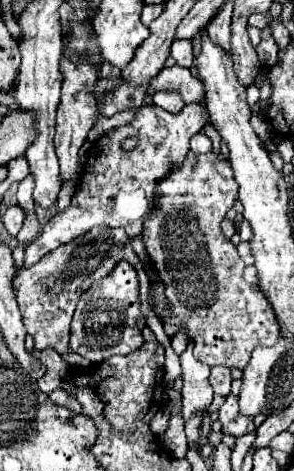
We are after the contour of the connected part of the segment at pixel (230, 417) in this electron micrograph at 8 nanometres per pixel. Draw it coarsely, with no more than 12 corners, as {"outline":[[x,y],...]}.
{"outline":[[226,396],[220,408],[224,434],[244,436],[254,430],[252,418],[238,412],[238,398]]}

